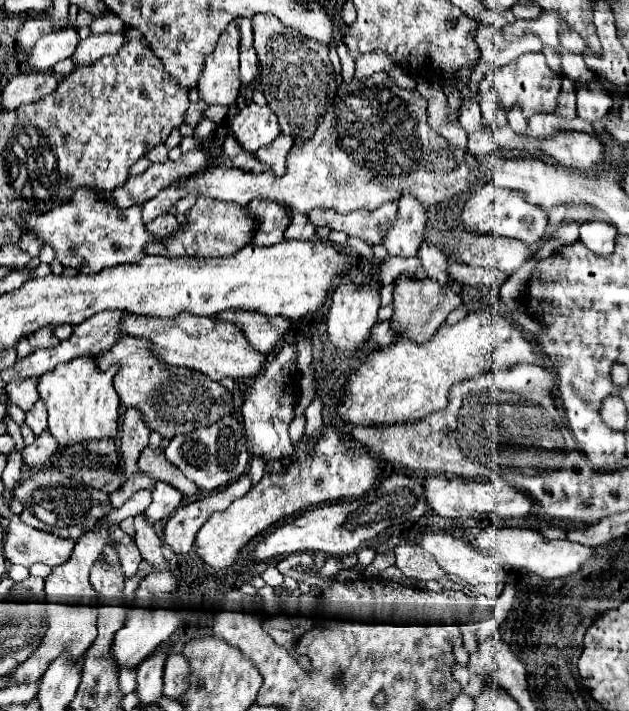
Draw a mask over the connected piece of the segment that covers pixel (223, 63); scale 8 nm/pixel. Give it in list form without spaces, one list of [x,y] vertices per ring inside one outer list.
[[[231,23],[213,53],[205,57],[203,75],[199,81],[199,97],[207,105],[231,107],[241,89],[239,81],[239,29]]]

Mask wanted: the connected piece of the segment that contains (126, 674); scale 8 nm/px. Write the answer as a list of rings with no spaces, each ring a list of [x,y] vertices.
[[[121,669],[121,673],[119,673],[119,675],[121,675],[121,677],[119,677],[121,693],[123,693],[123,695],[131,693],[131,691],[133,691],[133,687],[135,687],[135,669]]]

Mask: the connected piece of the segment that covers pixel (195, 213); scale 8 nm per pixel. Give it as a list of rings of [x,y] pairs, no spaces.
[[[199,197],[187,215],[187,225],[181,225],[165,241],[147,245],[147,255],[209,257],[209,259],[229,257],[253,241],[255,229],[257,229],[257,221],[253,215],[249,215],[249,211],[245,207],[239,207],[235,203],[223,203],[223,201]]]

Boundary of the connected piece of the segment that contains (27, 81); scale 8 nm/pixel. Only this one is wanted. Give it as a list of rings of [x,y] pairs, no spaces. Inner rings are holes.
[[[21,73],[15,75],[3,89],[3,107],[7,111],[27,103],[35,103],[51,95],[59,85],[59,79],[51,73]]]

